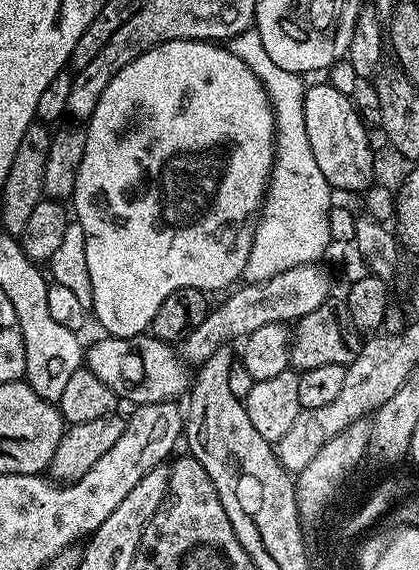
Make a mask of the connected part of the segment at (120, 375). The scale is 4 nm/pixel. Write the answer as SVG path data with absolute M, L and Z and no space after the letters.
M101 335L101 338L98 339L97 342L94 343L93 346L88 346L87 349L87 368L90 369L90 371L95 374L96 377L99 379L103 379L103 383L107 383L107 387L111 387L111 391L114 393L114 395L117 396L118 399L120 399L122 402L125 401L133 401L132 404L134 406L139 405L159 405L162 403L173 403L176 402L178 399L177 396L184 394L186 390L190 388L191 385L191 371L189 375L189 369L190 366L186 364L186 362L183 360L182 354L180 352L177 353L172 344L167 341L160 341L159 338L154 337L152 335L142 335L140 337L111 337L108 335Z

